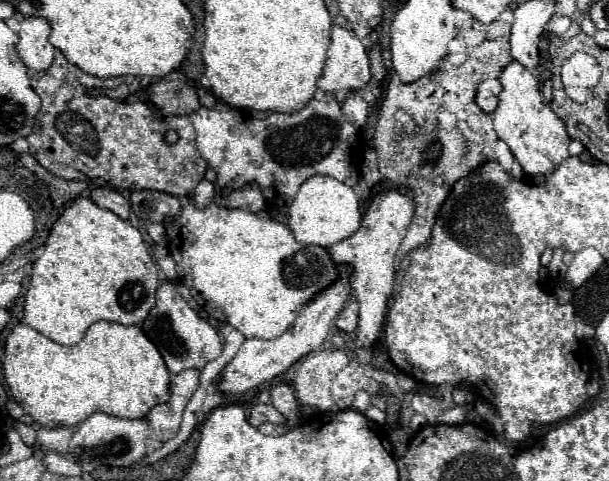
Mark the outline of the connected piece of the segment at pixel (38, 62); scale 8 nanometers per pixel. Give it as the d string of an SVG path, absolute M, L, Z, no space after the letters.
M26 17L22 23L20 23L20 41L16 45L24 65L32 71L46 71L52 61L54 61L54 47L48 43L48 33L50 33L50 23L46 19L40 19L40 17Z

